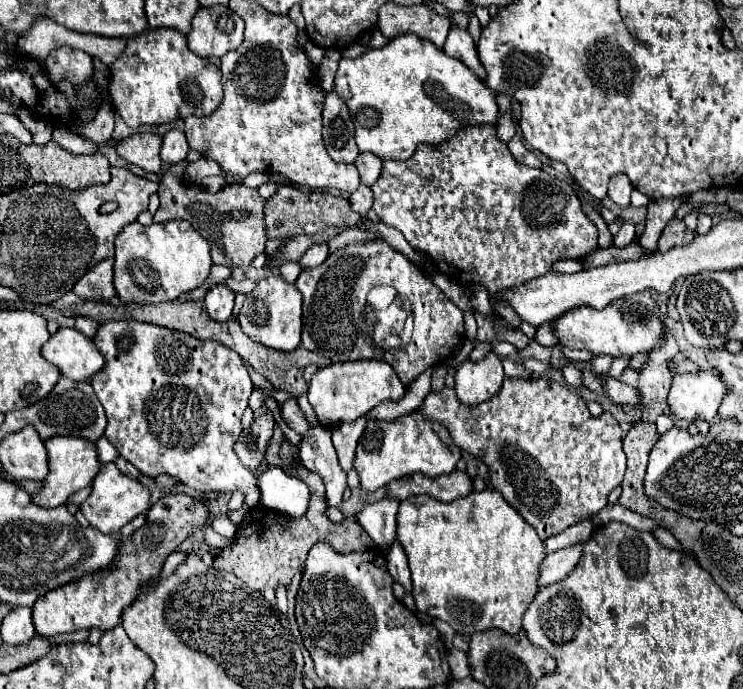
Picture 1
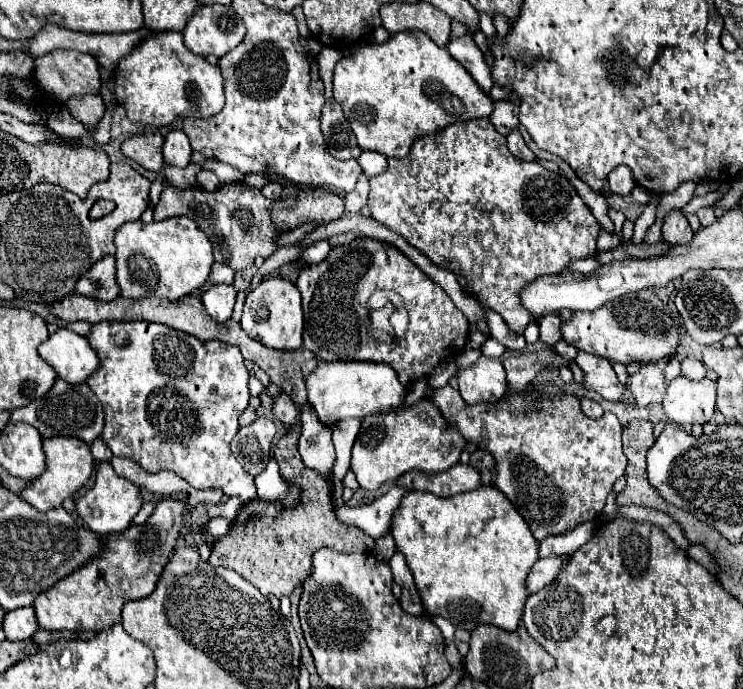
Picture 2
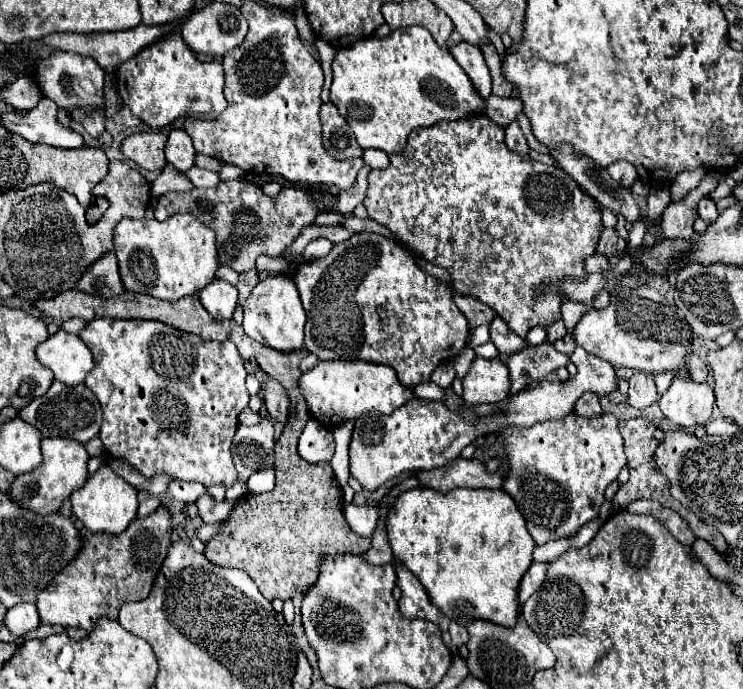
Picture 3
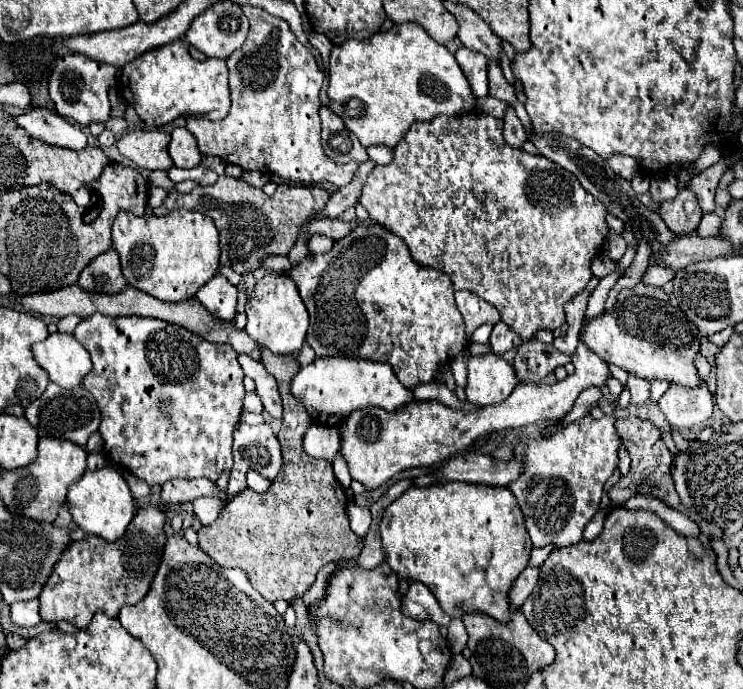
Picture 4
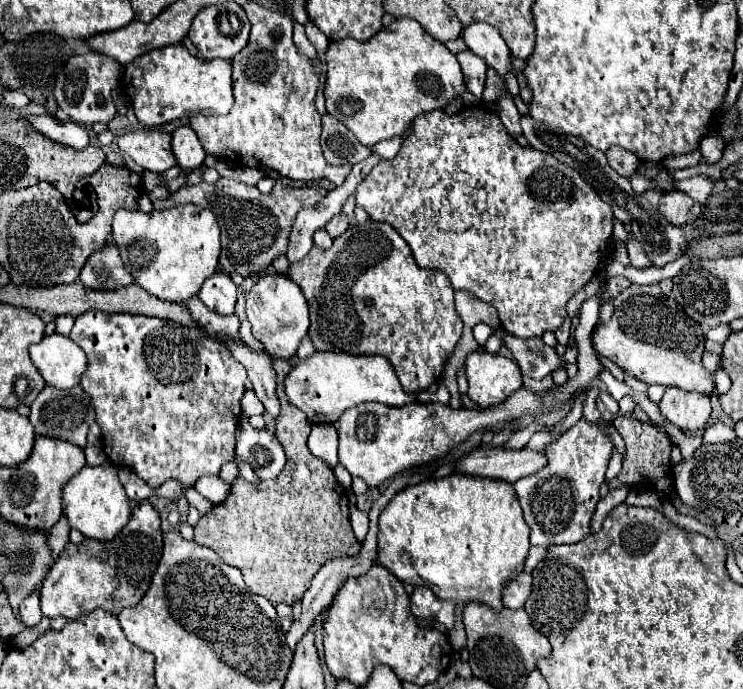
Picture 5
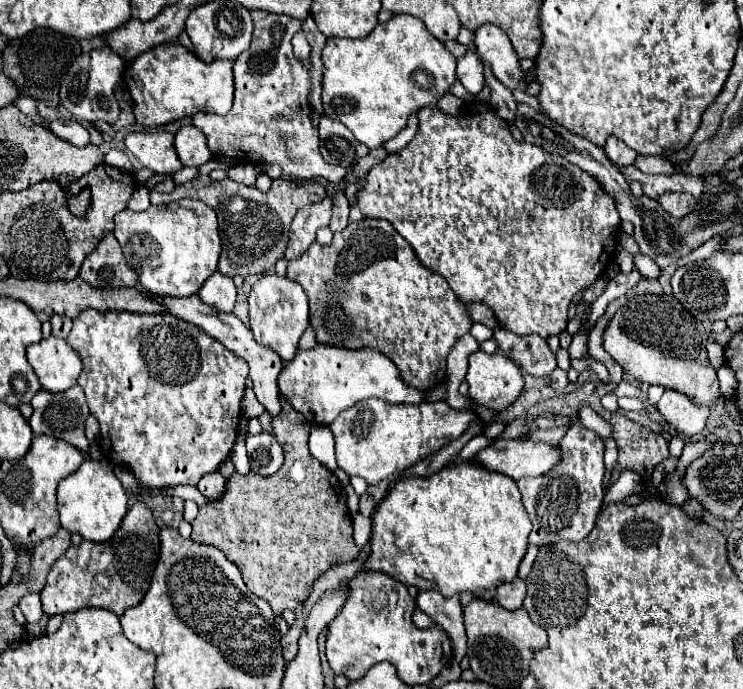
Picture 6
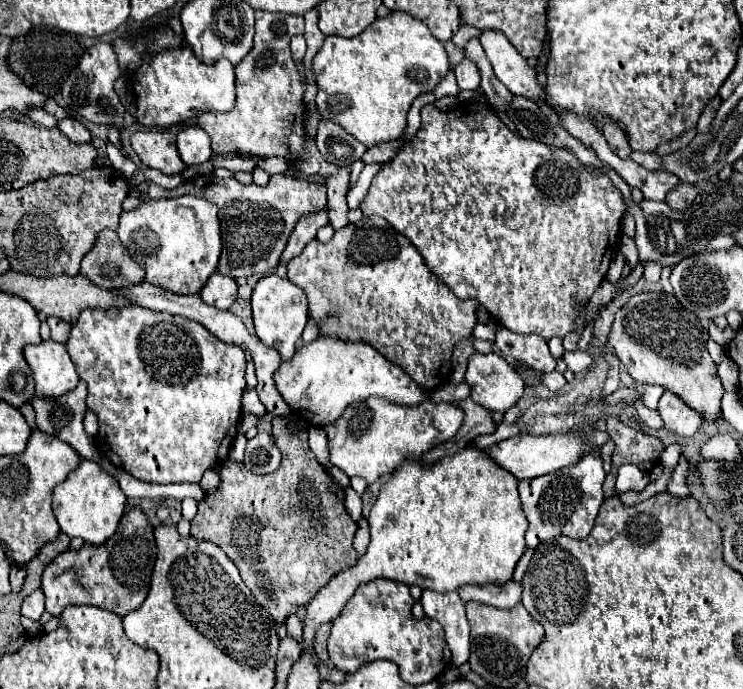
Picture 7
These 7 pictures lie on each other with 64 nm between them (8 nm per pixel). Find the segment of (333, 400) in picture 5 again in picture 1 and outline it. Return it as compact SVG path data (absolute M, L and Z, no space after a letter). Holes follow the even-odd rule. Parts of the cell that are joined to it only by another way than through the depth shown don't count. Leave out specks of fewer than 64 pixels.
M362 360L362 362L336 362L326 368L318 368L308 384L308 400L324 426L334 426L338 422L354 422L356 418L368 414L380 402L402 400L406 388L398 380L396 372L386 362Z

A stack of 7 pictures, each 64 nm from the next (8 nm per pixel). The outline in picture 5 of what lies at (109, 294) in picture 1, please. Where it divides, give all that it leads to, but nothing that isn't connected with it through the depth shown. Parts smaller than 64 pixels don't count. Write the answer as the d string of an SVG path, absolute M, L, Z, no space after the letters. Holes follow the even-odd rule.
M112 238L108 240L108 244L104 244L104 248L94 252L90 260L86 260L80 272L80 282L94 290L114 290L134 282L134 278L126 272L118 246L112 242Z

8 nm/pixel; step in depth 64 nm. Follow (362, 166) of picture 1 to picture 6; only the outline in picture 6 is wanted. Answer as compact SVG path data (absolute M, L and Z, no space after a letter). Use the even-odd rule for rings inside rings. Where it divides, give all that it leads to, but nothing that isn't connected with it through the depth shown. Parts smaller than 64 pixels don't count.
M414 114L412 118L410 118L410 124L408 124L408 128L406 130L402 130L396 138L392 138L390 142L386 142L384 144L384 148L392 154L392 152L398 152L398 150L402 150L412 138L414 138L414 134L416 134L416 130L418 130L418 116Z

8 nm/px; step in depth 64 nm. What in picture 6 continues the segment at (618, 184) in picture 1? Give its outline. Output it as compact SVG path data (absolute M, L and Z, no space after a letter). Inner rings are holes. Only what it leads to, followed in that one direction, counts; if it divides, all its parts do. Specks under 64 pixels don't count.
M618 138L606 140L604 152L610 158L610 162L616 166L628 166L628 164L634 164L634 160L636 160L636 152L632 148L628 148L626 144L622 144L622 140L618 140Z

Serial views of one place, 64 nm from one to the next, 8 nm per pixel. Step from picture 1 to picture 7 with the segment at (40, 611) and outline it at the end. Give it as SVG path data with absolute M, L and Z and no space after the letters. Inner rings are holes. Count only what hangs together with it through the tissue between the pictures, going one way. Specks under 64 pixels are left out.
M128 508L118 524L116 534L102 546L84 544L80 550L66 550L56 556L42 574L46 610L60 616L66 606L90 604L126 616L138 608L150 588L150 576L156 562L154 528L140 508Z

